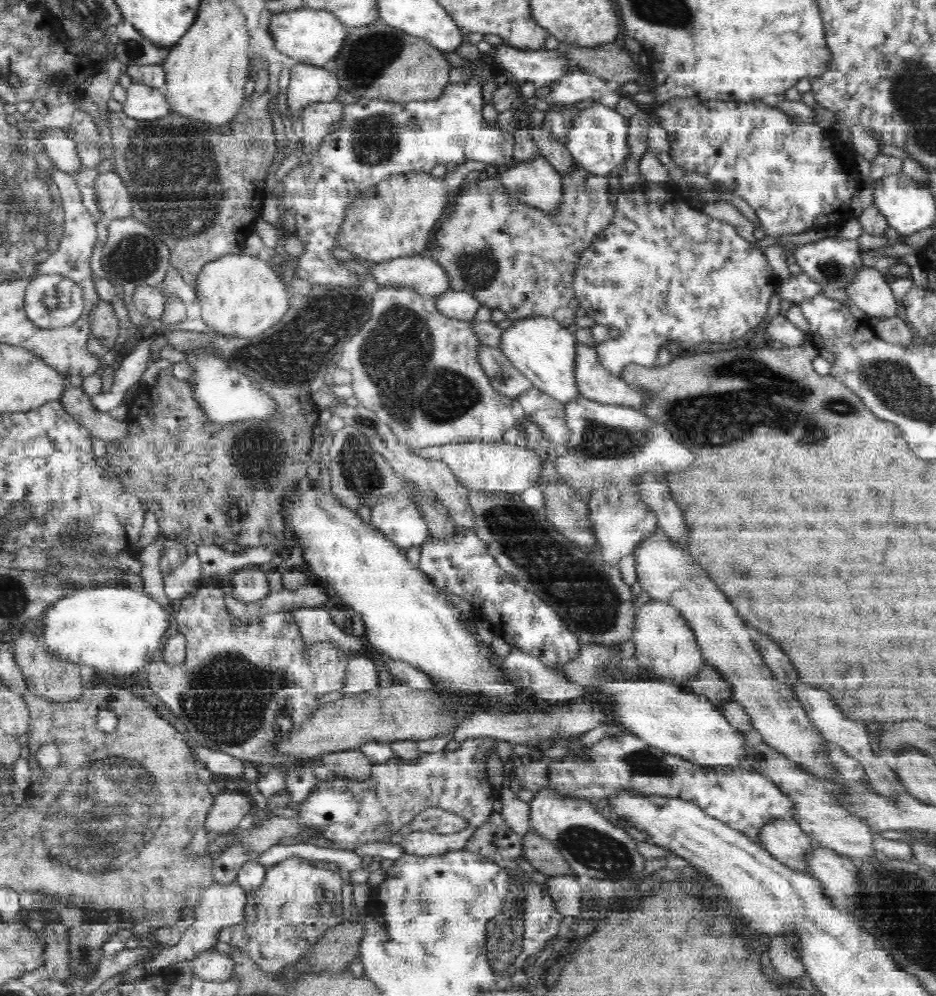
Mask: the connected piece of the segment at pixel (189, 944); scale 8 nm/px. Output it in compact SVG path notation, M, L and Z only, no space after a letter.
M237 881L230 884L210 884L203 892L200 904L197 905L195 921L183 931L179 942L173 946L165 946L158 956L143 962L147 974L163 974L164 971L172 969L176 962L192 960L201 952L213 950L213 946L219 941L218 934L222 932L222 928L243 922L247 893Z

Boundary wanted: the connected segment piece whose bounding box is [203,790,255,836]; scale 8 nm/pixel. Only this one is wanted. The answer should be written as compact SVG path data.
M236 790L226 791L226 794L220 792L215 796L215 803L203 828L210 836L215 833L230 833L239 827L250 806L255 806L254 802L250 802L244 794L236 794Z

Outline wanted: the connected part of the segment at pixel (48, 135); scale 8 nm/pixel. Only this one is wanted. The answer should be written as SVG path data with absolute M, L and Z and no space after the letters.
M60 129L48 130L40 136L40 142L44 144L46 154L53 160L55 166L67 173L73 173L84 169L78 156L76 143L70 140Z

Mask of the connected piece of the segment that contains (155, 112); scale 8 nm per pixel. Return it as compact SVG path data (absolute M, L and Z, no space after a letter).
M132 83L127 89L121 112L136 120L155 120L170 115L172 108L163 90Z

